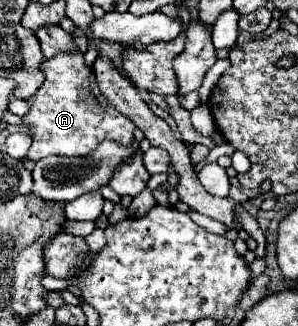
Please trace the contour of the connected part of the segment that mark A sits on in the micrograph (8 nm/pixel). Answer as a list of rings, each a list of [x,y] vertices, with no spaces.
[[[81,51],[55,55],[41,65],[41,71],[45,73],[45,83],[29,99],[31,109],[23,117],[33,135],[33,145],[29,149],[31,161],[39,161],[49,155],[89,155],[103,139],[115,139],[123,145],[131,143],[135,125],[125,115],[115,111],[101,95],[93,69],[83,65]]]

